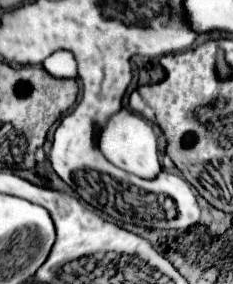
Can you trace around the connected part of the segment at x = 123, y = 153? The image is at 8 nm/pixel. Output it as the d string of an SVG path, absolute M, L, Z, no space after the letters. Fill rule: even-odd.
M122 107L116 115L112 115L108 119L108 123L104 125L104 131L100 133L100 151L102 155L112 161L116 167L138 175L142 179L152 179L162 171L162 165L158 161L158 149L156 149L156 135L152 131L152 125L138 113L128 111L126 107Z

